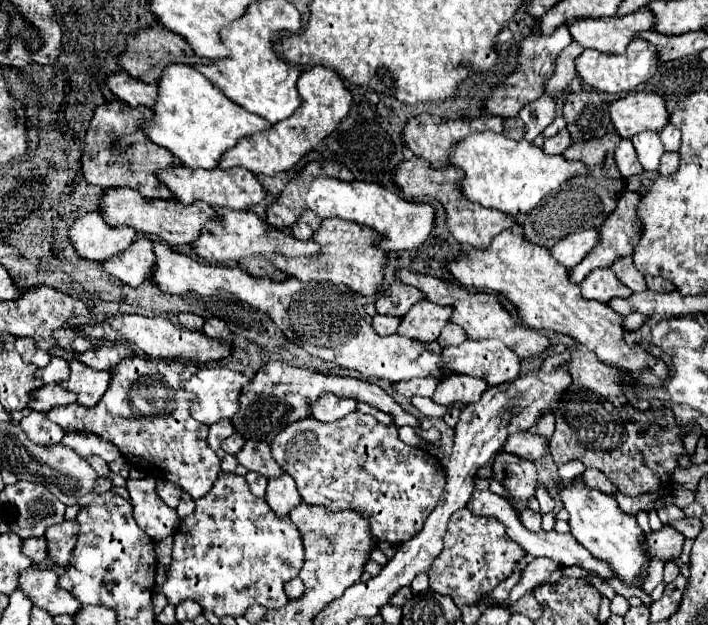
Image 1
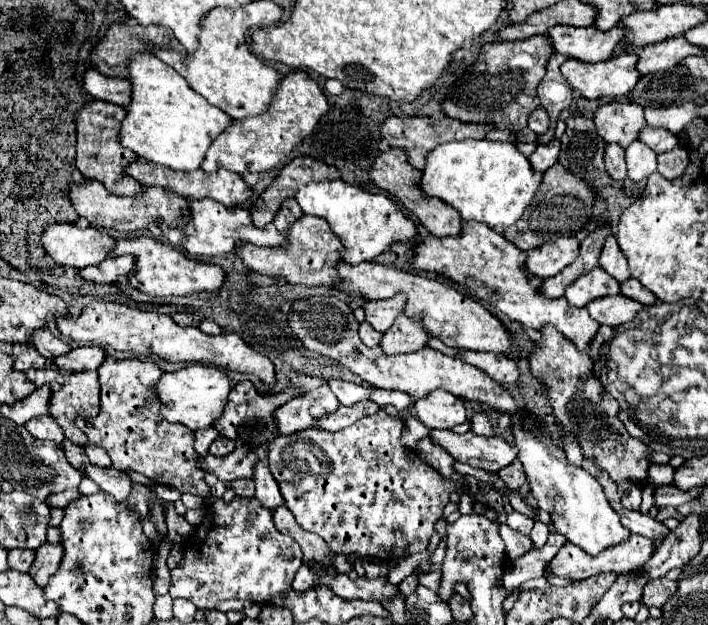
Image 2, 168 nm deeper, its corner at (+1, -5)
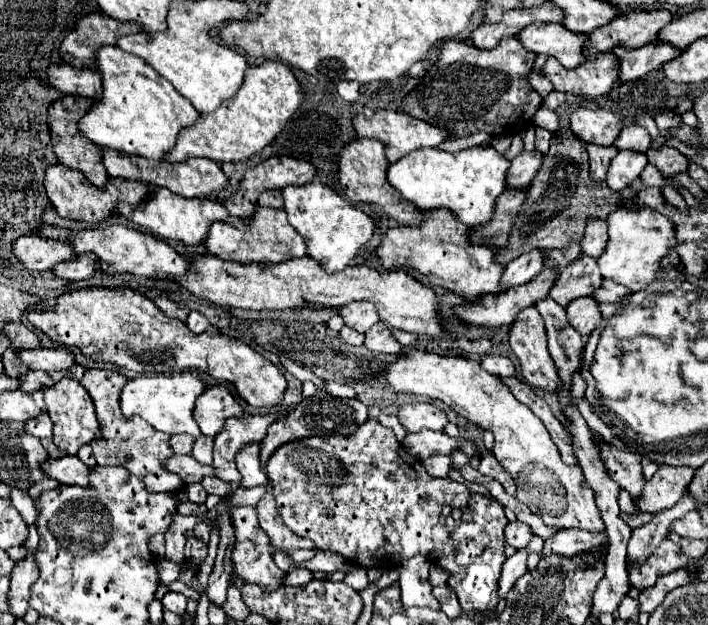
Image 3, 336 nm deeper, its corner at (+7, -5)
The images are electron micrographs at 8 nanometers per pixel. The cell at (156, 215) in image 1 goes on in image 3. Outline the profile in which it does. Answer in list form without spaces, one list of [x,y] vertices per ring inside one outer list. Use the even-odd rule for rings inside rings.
[[[61,163],[47,167],[43,187],[45,187],[47,199],[51,201],[51,205],[57,209],[57,213],[61,217],[75,219],[75,221],[87,221],[91,225],[107,219],[113,213],[115,203],[123,201],[123,203],[139,205],[149,195],[149,187],[143,181],[127,181],[127,179],[113,179],[113,177],[109,177],[109,181],[103,185],[103,189],[99,189],[99,187],[91,185],[83,173],[79,173],[71,167],[65,167]]]

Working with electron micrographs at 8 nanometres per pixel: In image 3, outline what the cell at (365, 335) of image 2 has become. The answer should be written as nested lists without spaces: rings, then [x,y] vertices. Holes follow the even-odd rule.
[[[343,327],[343,329],[339,331],[339,335],[341,335],[341,339],[343,339],[345,343],[349,343],[349,345],[355,345],[355,347],[361,347],[361,345],[363,345],[363,335],[357,333],[357,331],[353,331],[353,329],[349,329],[349,327]]]

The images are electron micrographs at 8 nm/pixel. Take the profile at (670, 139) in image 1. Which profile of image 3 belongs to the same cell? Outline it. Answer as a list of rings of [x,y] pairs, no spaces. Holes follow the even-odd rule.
[[[631,125],[619,133],[619,137],[613,141],[613,145],[617,149],[629,149],[629,151],[645,153],[651,147],[651,137],[647,135],[647,131],[643,127]]]

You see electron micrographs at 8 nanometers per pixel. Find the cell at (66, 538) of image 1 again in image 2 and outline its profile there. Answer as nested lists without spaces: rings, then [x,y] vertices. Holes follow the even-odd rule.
[[[43,543],[35,553],[35,561],[33,561],[33,567],[29,571],[29,575],[33,575],[35,583],[39,587],[45,587],[47,581],[53,577],[53,573],[59,569],[61,565],[61,559],[63,559],[63,545],[61,543]]]

